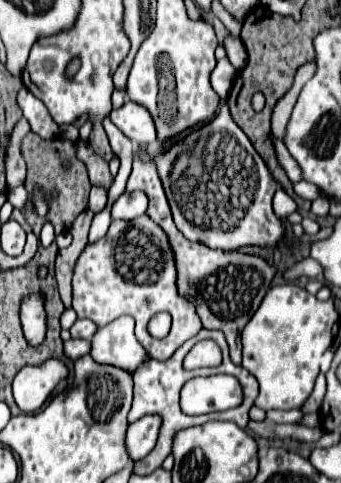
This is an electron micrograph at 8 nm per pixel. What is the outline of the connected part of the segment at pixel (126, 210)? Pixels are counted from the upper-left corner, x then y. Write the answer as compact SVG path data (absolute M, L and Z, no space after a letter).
M123 193L117 203L111 209L111 217L113 219L125 219L125 221L133 221L135 217L143 215L147 211L147 195L145 193Z

